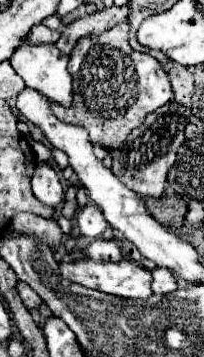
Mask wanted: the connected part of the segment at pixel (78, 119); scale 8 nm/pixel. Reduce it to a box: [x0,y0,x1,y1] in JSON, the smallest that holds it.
[50,21,174,149]

